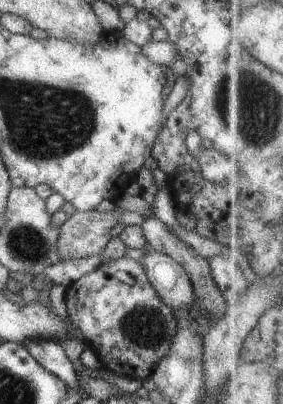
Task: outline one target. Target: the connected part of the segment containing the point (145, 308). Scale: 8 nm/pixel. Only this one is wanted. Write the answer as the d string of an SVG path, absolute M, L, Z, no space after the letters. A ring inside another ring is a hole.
M120 258L112 262L102 262L94 272L82 276L66 287L66 307L69 320L78 328L84 341L95 352L101 368L119 376L144 381L152 375L154 366L164 354L168 354L170 340L176 336L176 316L156 293L145 276L140 261Z

